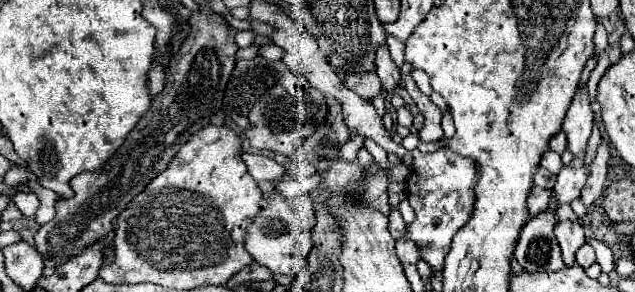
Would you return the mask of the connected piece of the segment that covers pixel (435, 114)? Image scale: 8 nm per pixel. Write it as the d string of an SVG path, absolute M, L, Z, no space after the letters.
M403 75L403 87L405 91L411 95L411 99L417 103L417 107L421 109L421 113L425 115L425 125L423 129L419 131L419 137L421 141L437 141L443 137L443 129L441 129L441 111L439 107L431 101L429 95L425 95L417 83L413 81L413 77L409 75Z

